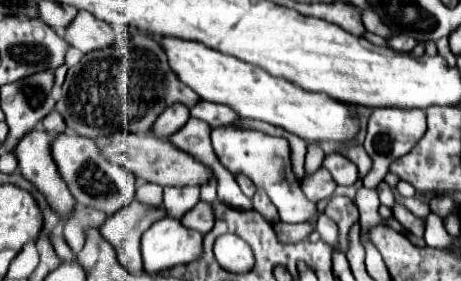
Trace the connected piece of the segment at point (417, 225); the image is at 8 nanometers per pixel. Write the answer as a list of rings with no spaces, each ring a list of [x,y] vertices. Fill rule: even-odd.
[[[395,202],[395,204],[393,204],[393,216],[401,222],[401,226],[403,226],[407,232],[411,232],[411,234],[415,234],[415,236],[423,236],[423,230],[425,230],[423,220],[415,218],[401,202]]]

